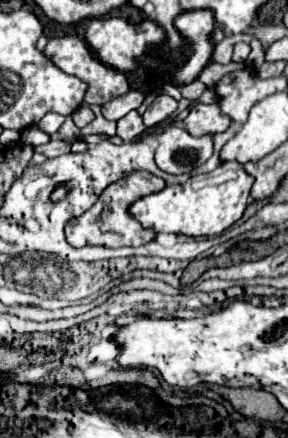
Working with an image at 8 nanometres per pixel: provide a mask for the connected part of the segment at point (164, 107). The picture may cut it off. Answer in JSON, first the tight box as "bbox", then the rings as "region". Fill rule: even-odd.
{"bbox":[144,95,178,127],"region":[[[158,95],[158,97],[154,99],[154,103],[152,103],[152,105],[146,109],[146,113],[144,113],[144,123],[146,123],[146,127],[154,127],[154,125],[162,123],[164,119],[172,117],[174,111],[176,111],[176,107],[178,107],[178,103],[176,103],[172,97],[168,97],[168,95]]]}

